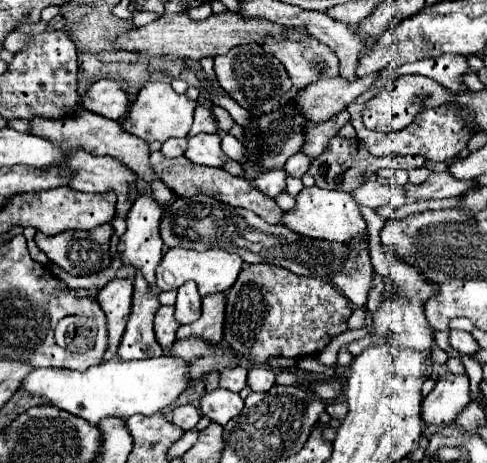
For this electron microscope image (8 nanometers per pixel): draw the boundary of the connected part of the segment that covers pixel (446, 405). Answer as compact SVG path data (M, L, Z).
M444 373L432 393L422 401L422 419L426 425L454 423L464 405L470 403L470 387L466 375Z

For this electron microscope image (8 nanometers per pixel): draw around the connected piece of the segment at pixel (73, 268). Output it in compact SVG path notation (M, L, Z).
M104 223L90 231L62 231L58 235L36 233L34 241L40 247L40 251L44 251L48 255L48 259L52 263L56 263L60 269L64 269L70 275L82 277L82 275L98 273L110 265L110 237L112 237L112 233L114 233L112 225Z

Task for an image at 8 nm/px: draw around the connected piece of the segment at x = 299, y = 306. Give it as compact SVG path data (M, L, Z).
M248 265L240 271L236 283L228 291L224 339L240 357L244 357L254 365L264 365L266 359L274 355L298 359L298 357L318 355L336 335L348 329L346 321L350 315L352 315L352 307L348 299L326 281L300 277L276 265Z

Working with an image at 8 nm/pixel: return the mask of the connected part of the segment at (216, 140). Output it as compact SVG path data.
M196 135L196 137L188 137L188 149L186 149L186 157L192 163L198 165L208 165L208 167L222 167L228 157L224 155L224 151L220 149L220 135Z

